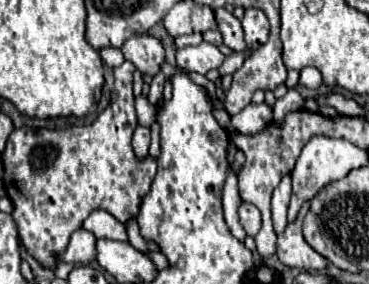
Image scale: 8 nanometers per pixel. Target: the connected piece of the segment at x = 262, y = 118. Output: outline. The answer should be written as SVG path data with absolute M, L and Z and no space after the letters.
M248 104L240 114L232 118L232 128L242 134L256 134L272 120L272 108L268 104Z

